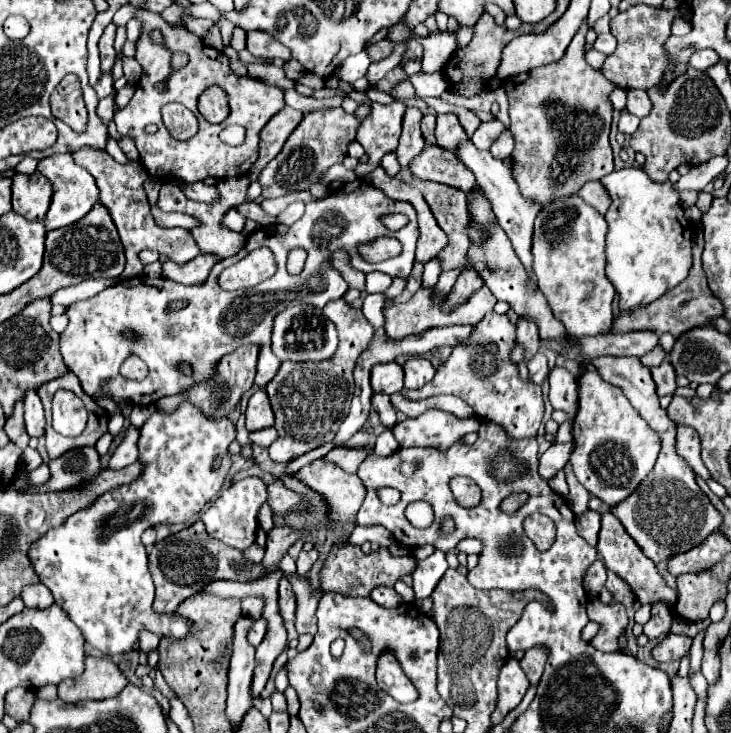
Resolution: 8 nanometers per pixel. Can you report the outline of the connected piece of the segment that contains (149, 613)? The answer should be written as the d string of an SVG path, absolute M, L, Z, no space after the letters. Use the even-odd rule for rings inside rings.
M190 401L180 403L180 407L176 407L172 413L154 411L140 429L140 477L128 485L120 485L96 497L90 507L76 511L60 527L48 531L46 535L42 535L42 539L32 543L28 559L32 563L32 569L40 577L40 583L52 591L54 601L70 615L70 621L82 631L86 643L100 649L104 655L122 655L134 651L134 645L138 645L142 631L156 633L158 637L184 639L184 635L188 635L188 629L192 629L192 621L188 617L176 613L156 613L152 609L154 583L148 571L148 555L140 537L152 525L190 521L196 513L204 509L206 503L210 503L218 495L232 465L228 447L234 439L236 427L228 417L208 417ZM192 417L200 417L194 427ZM216 455L220 455L221 465L220 469L212 471L210 465Z

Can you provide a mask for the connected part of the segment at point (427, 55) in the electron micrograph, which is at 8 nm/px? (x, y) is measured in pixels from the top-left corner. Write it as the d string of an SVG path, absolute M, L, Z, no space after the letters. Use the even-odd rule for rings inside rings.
M446 31L434 33L434 35L428 35L426 39L420 39L420 43L424 47L422 69L426 73L434 73L434 71L440 71L450 59L450 53L456 47L456 35L450 35Z

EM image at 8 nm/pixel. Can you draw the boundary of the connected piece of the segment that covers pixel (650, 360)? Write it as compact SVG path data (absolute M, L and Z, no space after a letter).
M658 345L658 347L652 349L648 355L644 355L642 365L646 365L646 367L656 367L656 365L660 365L660 361L662 361L664 357L666 357L666 351L660 349L660 345Z

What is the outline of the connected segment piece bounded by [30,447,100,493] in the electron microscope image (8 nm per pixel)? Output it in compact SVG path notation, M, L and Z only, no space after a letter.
M80 447L72 449L48 463L50 467L50 481L42 487L30 487L34 491L62 491L80 485L84 479L94 477L100 471L100 455L94 447Z

